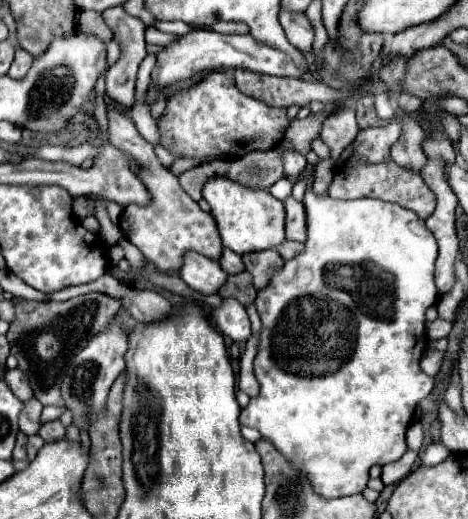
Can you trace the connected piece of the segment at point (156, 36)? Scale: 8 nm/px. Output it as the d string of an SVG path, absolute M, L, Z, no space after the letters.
M150 26L150 28L146 28L146 40L148 40L150 44L166 46L166 44L170 44L174 38L172 38L172 34L164 34L164 32L156 30L154 26Z

